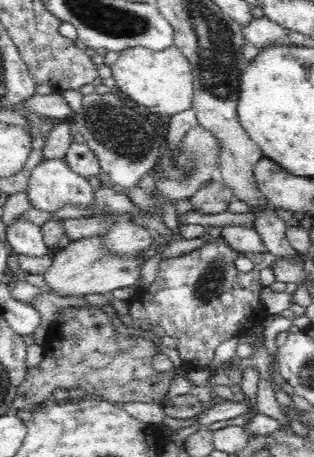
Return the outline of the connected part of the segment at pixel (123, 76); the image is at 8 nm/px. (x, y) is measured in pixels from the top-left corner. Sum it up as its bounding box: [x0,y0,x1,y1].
[110,46,192,116]

